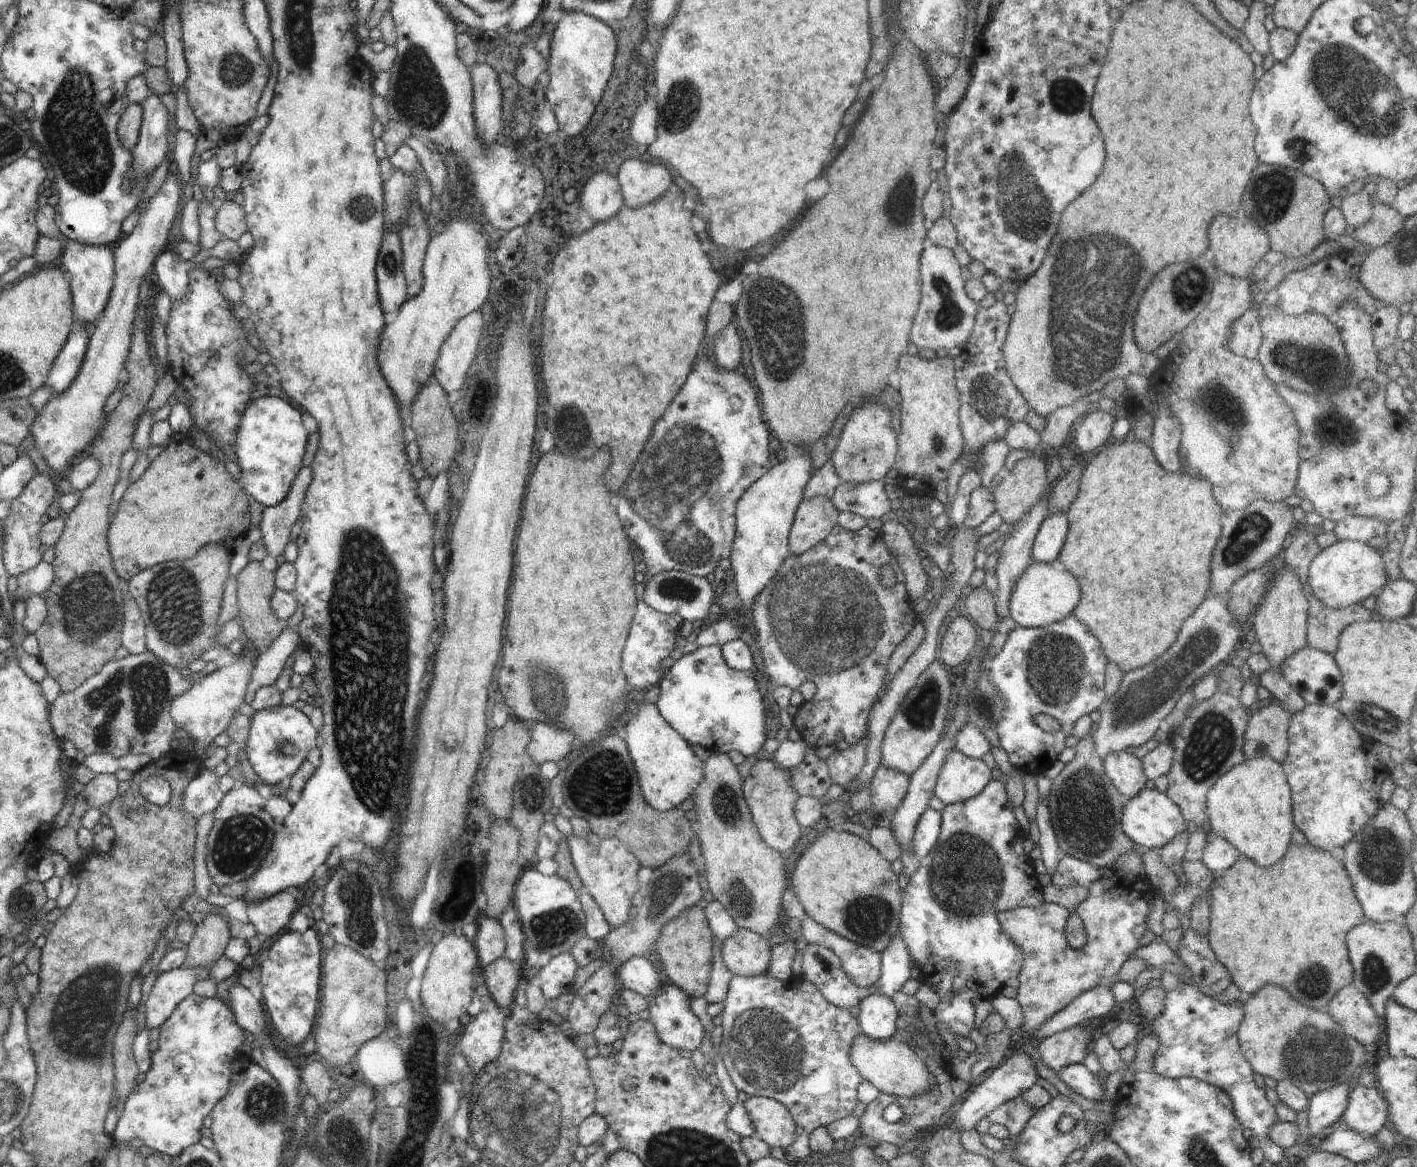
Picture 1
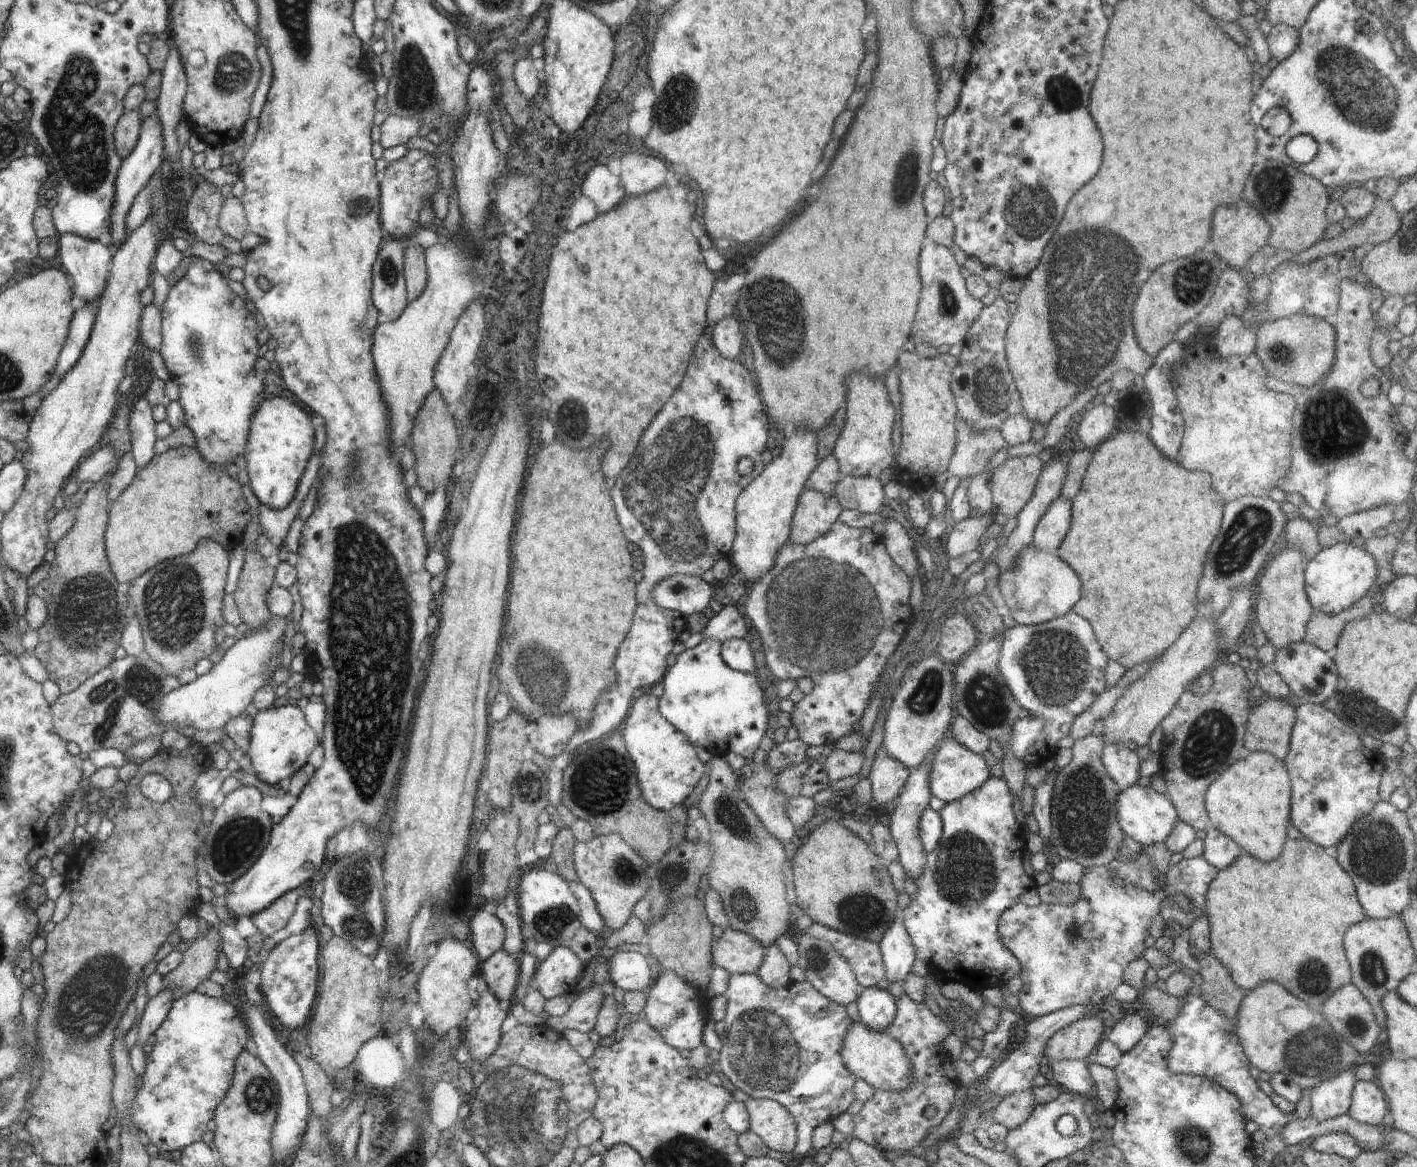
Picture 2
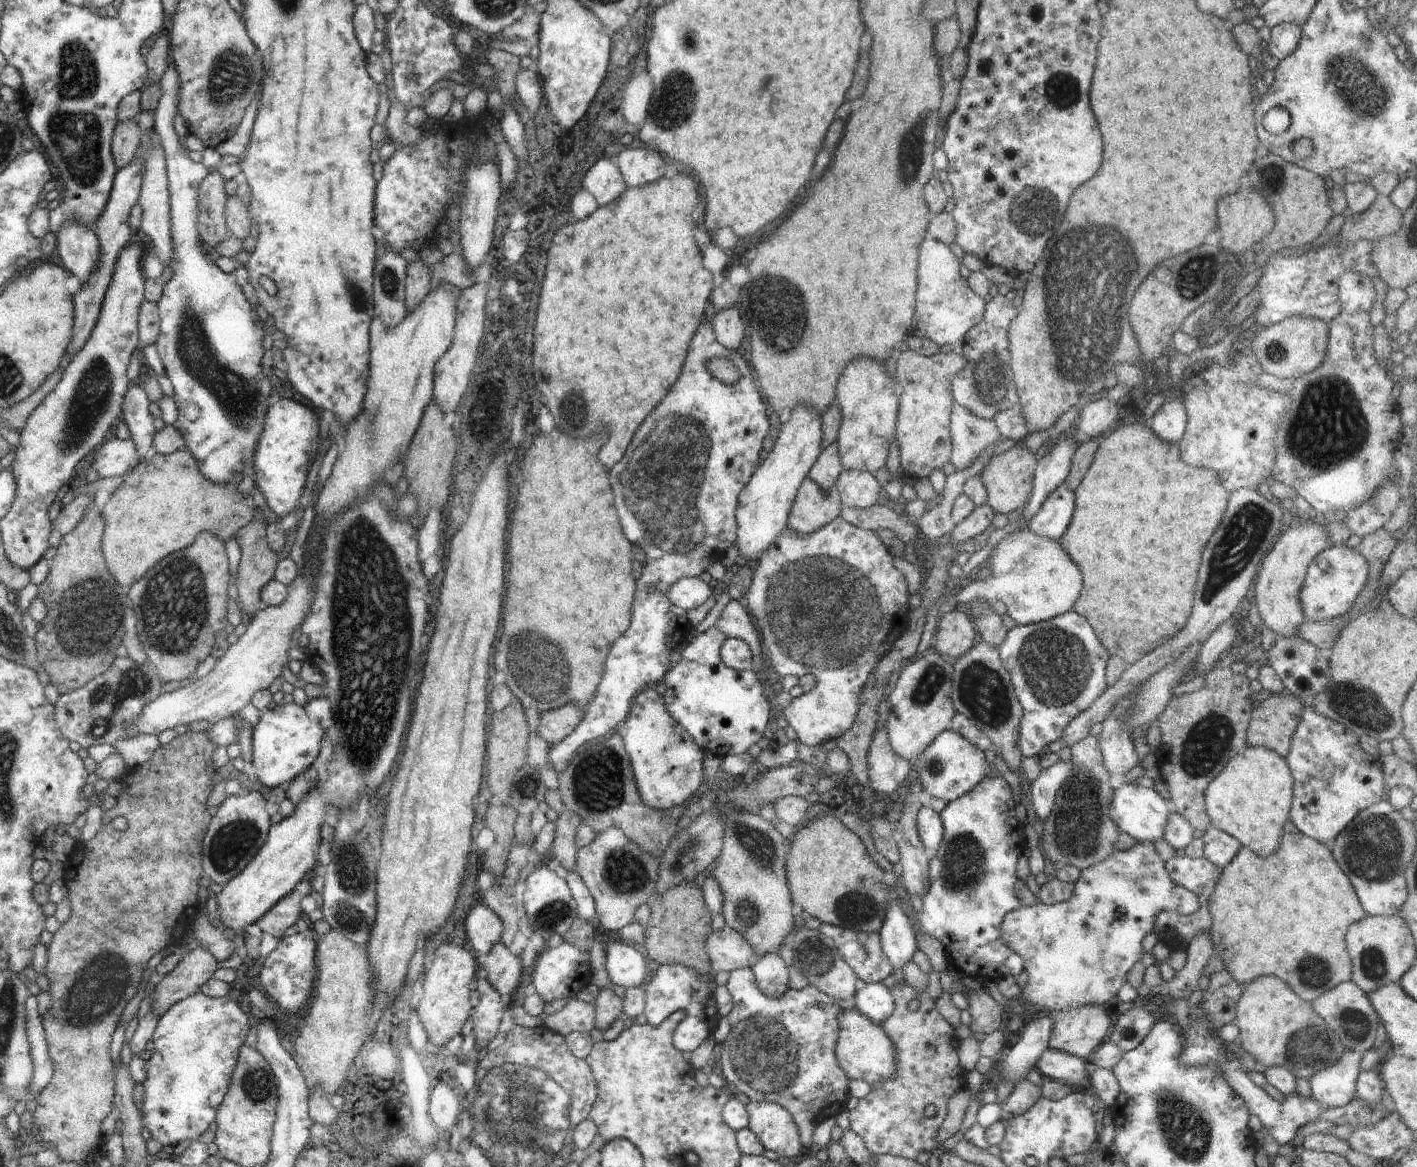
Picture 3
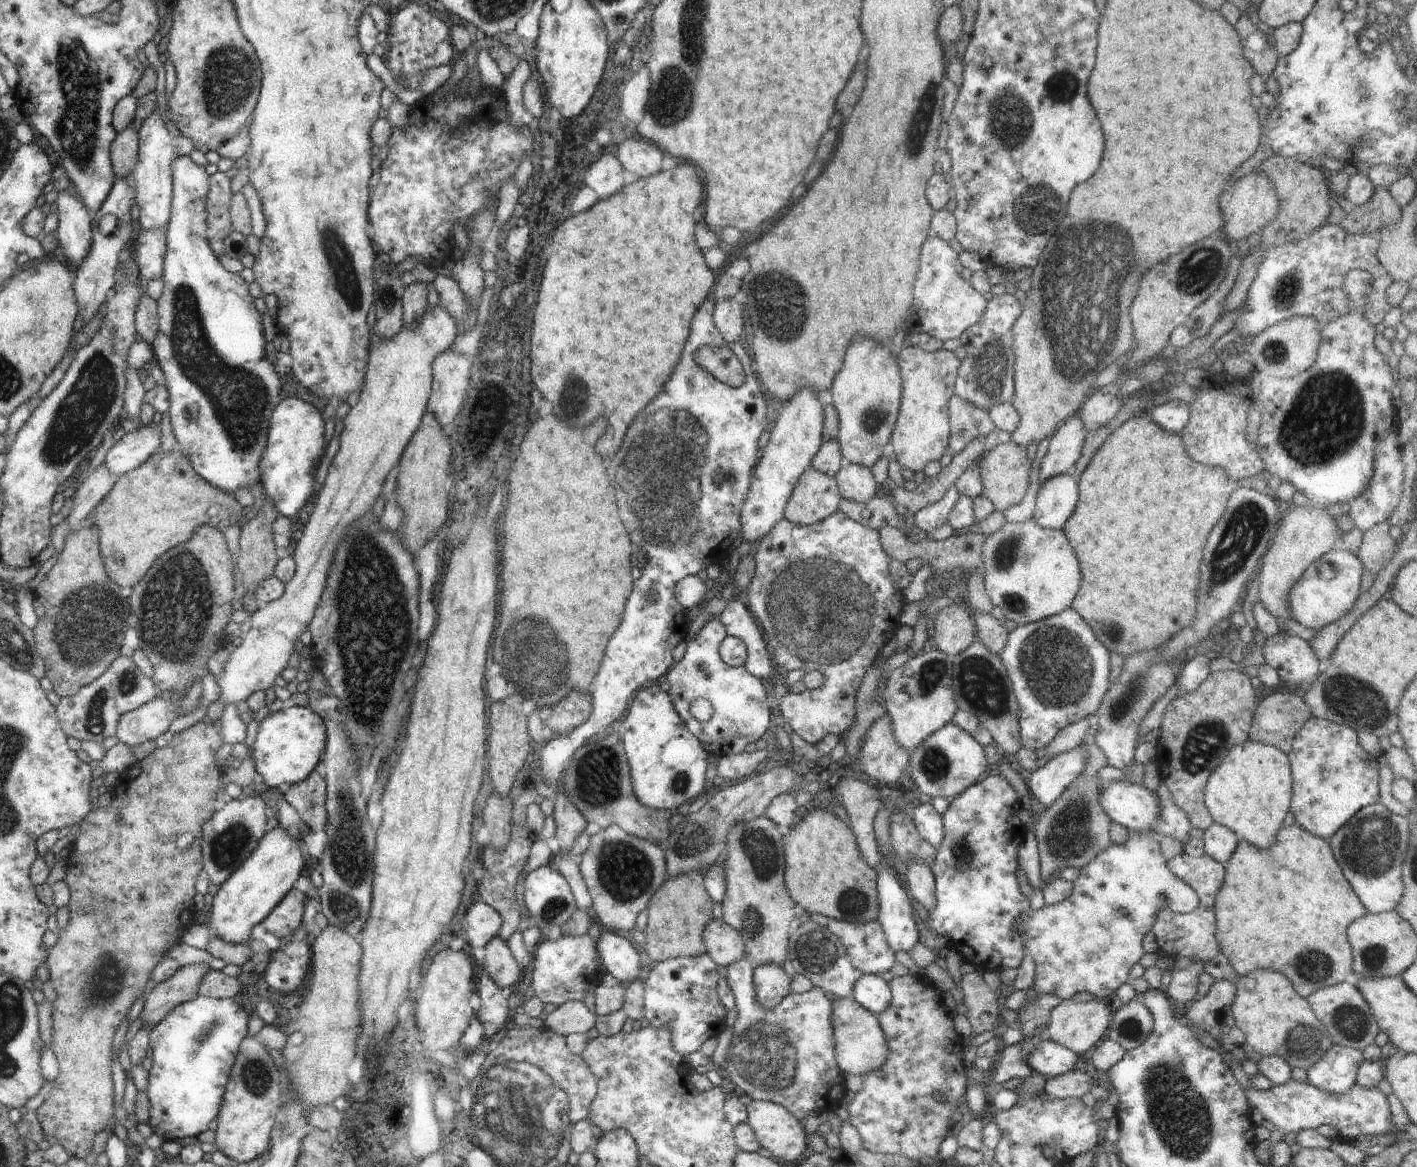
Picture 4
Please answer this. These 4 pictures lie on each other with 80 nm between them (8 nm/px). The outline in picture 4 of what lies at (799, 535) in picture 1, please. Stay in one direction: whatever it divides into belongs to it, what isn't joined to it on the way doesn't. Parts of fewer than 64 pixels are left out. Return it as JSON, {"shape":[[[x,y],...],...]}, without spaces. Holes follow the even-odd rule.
{"shape":[[[810,466],[799,476],[783,517],[797,525],[823,521],[839,510],[841,497],[837,482]]]}

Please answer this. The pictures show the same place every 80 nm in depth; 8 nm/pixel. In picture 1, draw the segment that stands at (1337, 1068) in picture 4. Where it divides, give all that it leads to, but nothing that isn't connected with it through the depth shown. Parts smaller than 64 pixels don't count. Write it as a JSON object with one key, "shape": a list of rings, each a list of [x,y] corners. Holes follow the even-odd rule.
{"shape":[[[1350,1082],[1336,1083],[1328,1087],[1328,1090],[1314,1093],[1309,1097],[1308,1131],[1312,1136],[1320,1134],[1324,1128],[1342,1118],[1349,1103],[1352,1086],[1353,1083]]]}

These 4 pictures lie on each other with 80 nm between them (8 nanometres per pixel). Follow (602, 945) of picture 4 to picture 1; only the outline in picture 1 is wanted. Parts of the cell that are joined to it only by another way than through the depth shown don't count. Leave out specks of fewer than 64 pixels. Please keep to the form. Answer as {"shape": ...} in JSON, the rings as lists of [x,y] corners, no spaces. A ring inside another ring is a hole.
{"shape":[[[644,956],[630,957],[619,966],[616,980],[620,988],[650,997],[660,990],[658,968]]]}

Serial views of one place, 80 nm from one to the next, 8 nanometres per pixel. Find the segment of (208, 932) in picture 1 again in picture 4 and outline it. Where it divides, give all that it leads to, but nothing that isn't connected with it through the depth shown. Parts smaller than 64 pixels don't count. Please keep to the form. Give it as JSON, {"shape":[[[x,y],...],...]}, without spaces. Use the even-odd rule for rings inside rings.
{"shape":[[[184,965],[168,980],[158,983],[146,996],[139,1014],[142,1024],[153,1029],[173,1008],[198,997],[201,978],[208,971],[204,965]]]}

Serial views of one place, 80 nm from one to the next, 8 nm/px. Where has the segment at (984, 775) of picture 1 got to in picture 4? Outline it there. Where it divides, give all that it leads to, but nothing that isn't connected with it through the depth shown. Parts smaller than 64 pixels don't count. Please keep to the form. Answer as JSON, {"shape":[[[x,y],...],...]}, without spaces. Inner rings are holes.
{"shape":[[[950,722],[909,752],[908,773],[922,796],[952,800],[978,783],[989,766],[984,748],[962,728]]]}

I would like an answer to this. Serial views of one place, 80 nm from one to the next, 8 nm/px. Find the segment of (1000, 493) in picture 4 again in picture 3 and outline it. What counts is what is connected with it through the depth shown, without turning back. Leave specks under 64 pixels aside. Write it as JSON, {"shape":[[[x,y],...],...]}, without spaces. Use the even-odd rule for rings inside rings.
{"shape":[[[1008,444],[1004,453],[994,455],[979,476],[987,490],[987,503],[995,510],[1008,515],[1027,503],[1032,487],[1037,460],[1027,448]]]}

